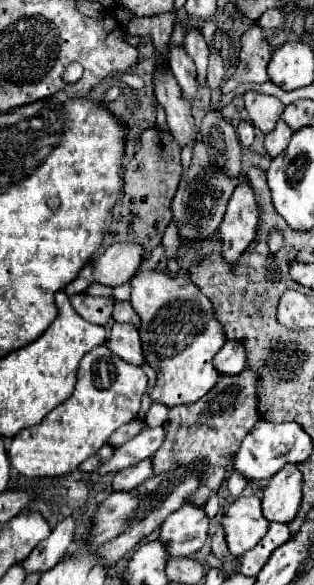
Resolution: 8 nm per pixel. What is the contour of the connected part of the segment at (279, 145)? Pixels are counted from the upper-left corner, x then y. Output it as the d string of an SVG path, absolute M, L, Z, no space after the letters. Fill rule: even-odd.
M280 119L278 125L276 125L276 129L274 129L272 133L268 133L266 139L264 139L264 149L266 149L266 153L268 153L270 157L280 155L280 153L288 147L288 141L290 141L292 133L294 133L294 131Z

